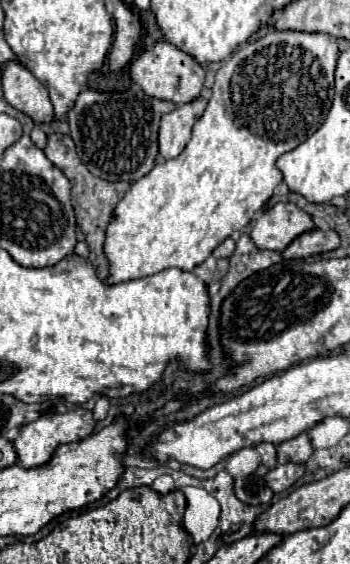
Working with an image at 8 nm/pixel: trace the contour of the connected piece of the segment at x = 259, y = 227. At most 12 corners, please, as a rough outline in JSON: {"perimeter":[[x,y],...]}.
{"perimeter":[[278,202],[260,214],[250,238],[260,250],[284,252],[316,230],[308,212]]}

